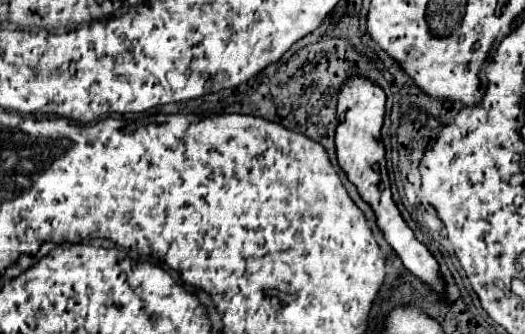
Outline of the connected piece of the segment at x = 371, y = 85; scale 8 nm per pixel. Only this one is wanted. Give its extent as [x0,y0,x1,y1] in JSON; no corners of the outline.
[336,75,444,295]

